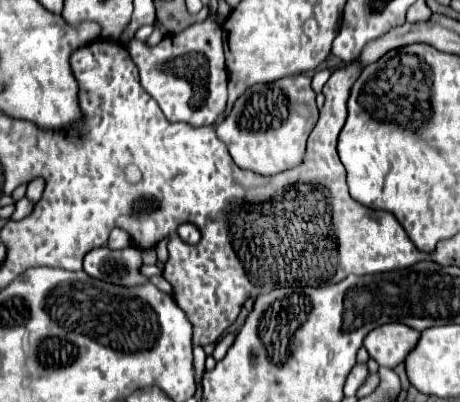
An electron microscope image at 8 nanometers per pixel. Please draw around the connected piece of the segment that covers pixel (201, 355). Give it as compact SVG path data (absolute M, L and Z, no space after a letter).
M195 345L193 355L195 355L195 371L197 371L197 383L199 383L201 377L203 377L203 371L205 371L205 351L203 351L203 347Z

